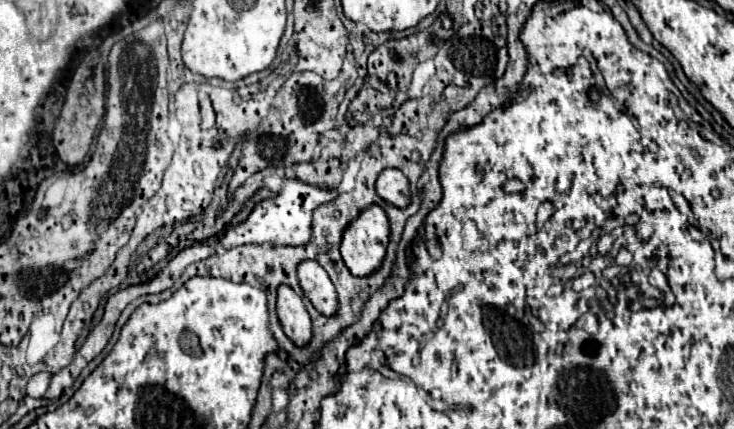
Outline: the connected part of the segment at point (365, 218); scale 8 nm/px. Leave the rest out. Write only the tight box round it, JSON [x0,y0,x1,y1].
[341,205,389,277]

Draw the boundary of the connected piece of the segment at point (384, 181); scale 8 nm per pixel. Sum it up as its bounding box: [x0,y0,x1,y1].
[375,169,411,209]

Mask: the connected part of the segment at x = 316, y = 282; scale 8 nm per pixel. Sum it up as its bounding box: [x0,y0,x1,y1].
[297,261,339,317]

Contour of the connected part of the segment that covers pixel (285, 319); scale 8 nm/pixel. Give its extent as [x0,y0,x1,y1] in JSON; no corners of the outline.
[277,285,313,347]

